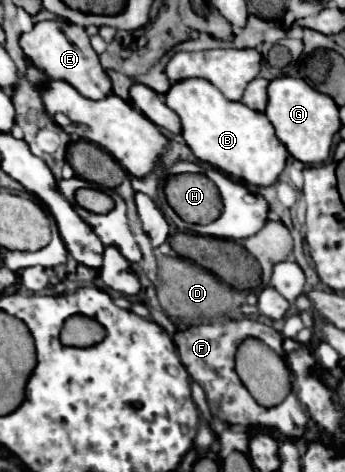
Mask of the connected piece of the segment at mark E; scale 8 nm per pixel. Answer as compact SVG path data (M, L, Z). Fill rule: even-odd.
M53 20L37 22L31 32L21 34L19 46L21 46L23 54L27 56L27 60L31 64L35 64L39 70L43 70L49 80L65 80L79 94L83 94L85 98L91 98L91 100L105 98L111 92L111 80L109 80L107 72L101 68L99 56L91 48L89 38L83 28L77 28L75 24L69 26L67 22L53 22ZM65 32L69 32L70 39L67 38Z

